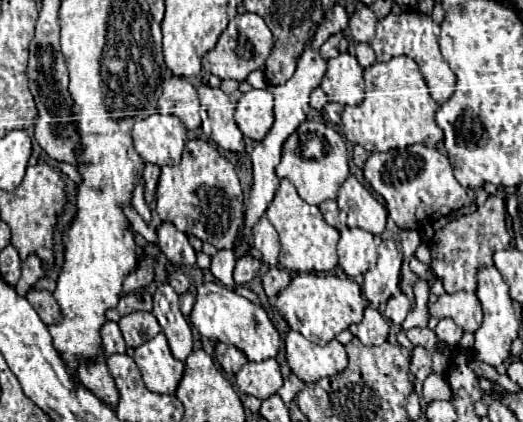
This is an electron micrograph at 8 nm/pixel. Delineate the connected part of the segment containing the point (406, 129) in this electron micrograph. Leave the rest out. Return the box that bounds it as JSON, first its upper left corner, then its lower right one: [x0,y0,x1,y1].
[341,55,443,153]

